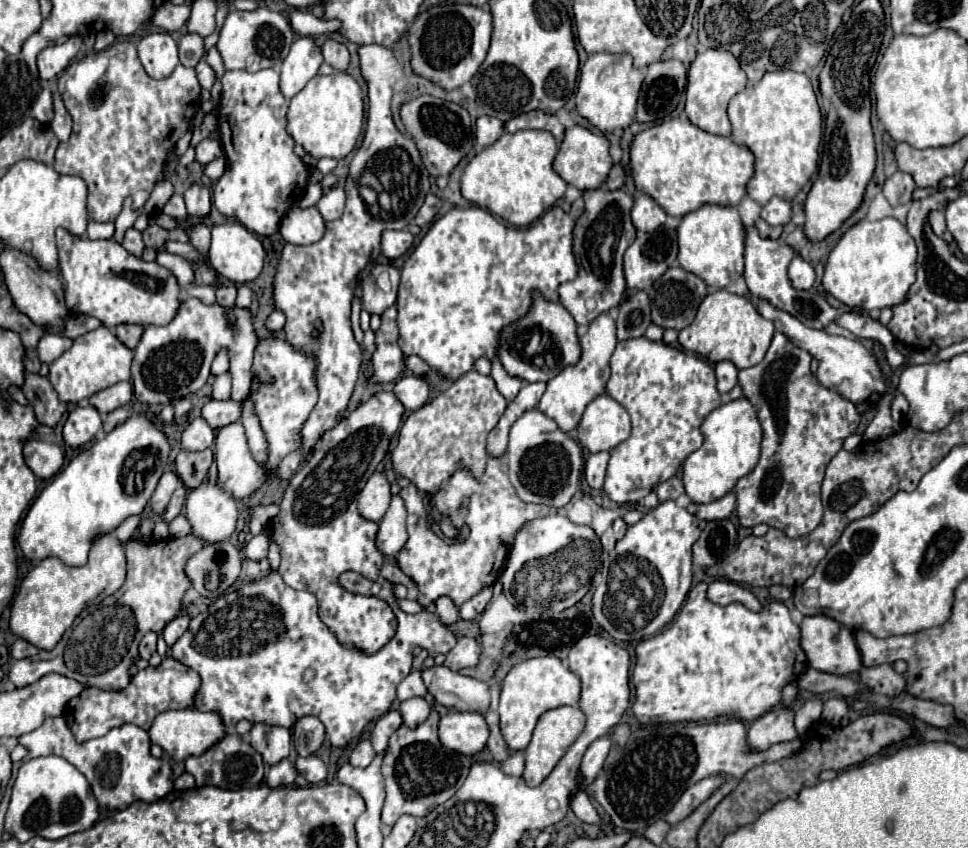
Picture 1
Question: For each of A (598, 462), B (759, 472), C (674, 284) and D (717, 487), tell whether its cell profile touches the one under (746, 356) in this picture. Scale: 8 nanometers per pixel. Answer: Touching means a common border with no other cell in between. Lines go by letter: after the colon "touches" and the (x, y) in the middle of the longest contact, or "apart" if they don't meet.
A: apart
B: touches (764, 355)
C: touches (695, 314)
D: apart

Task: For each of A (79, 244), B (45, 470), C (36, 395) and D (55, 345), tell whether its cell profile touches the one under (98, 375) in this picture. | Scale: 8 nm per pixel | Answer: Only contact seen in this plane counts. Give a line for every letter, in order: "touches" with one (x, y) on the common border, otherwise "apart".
A: touches (106, 326)
B: apart
C: touches (55, 391)
D: touches (62, 353)

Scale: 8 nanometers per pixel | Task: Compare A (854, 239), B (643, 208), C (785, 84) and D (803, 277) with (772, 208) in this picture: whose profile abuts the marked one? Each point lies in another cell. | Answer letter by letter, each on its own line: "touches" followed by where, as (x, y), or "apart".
A: apart
B: apart
C: touches (778, 196)
D: apart

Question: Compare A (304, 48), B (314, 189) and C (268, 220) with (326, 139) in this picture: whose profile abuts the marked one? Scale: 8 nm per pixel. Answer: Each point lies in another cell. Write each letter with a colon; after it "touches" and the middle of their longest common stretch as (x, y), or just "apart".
A: touches (303, 86)
B: apart
C: touches (287, 123)

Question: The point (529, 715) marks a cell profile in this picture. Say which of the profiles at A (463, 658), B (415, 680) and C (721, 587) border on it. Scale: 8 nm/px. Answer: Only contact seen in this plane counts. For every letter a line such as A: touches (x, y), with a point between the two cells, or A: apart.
A: apart
B: apart
C: apart

